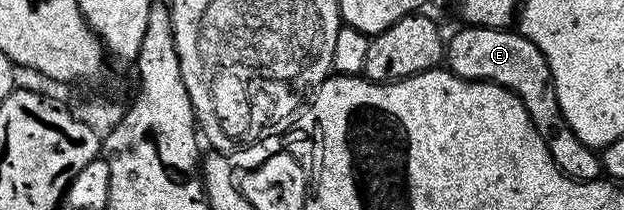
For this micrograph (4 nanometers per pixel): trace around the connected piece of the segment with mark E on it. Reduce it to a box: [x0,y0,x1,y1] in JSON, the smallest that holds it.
[446,25,603,183]

